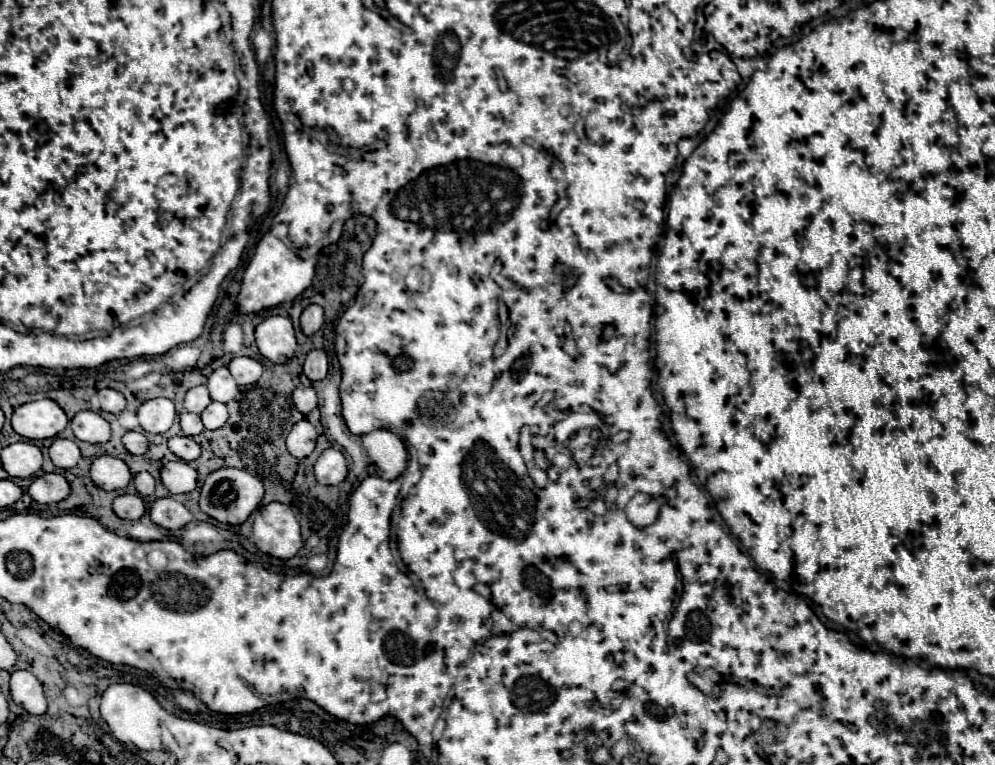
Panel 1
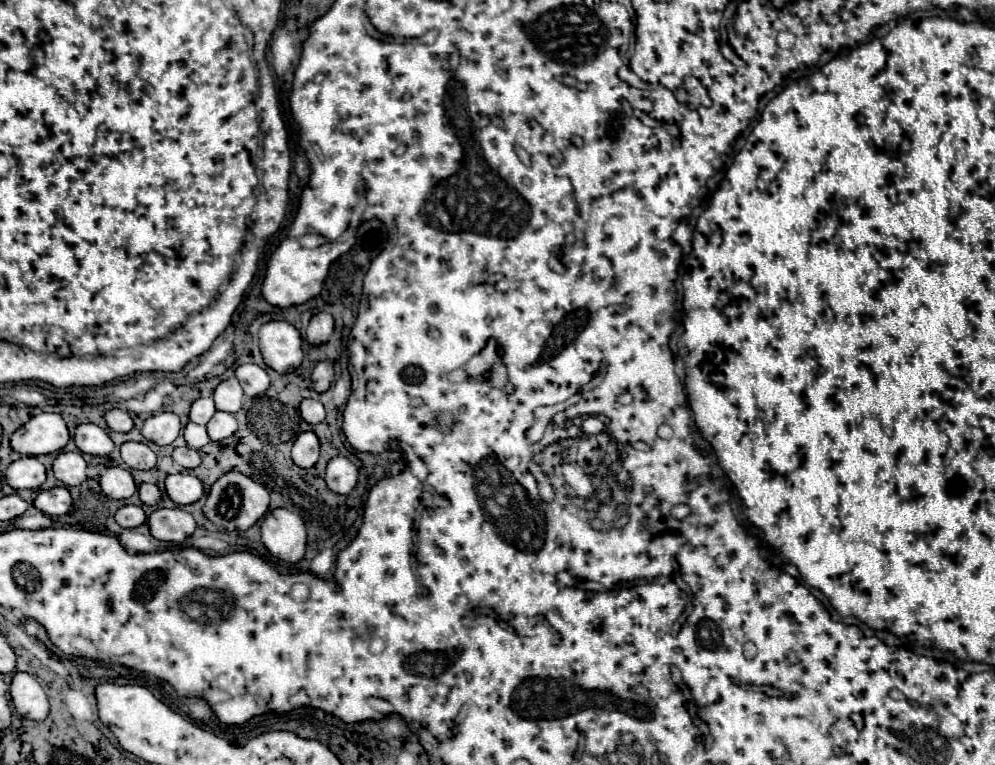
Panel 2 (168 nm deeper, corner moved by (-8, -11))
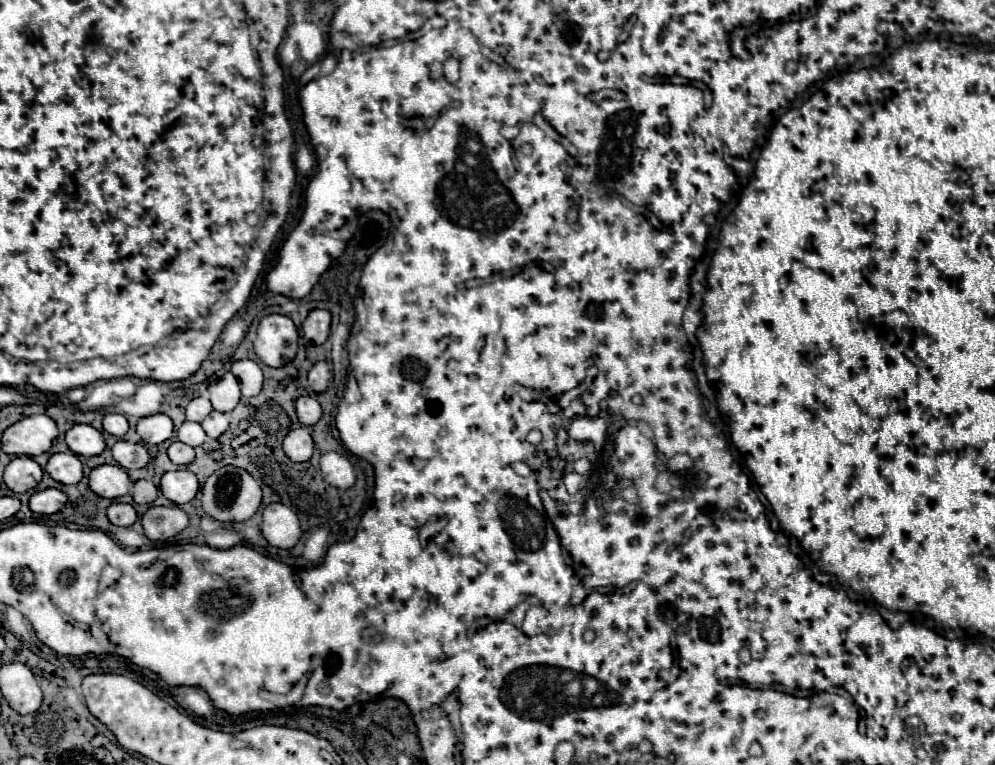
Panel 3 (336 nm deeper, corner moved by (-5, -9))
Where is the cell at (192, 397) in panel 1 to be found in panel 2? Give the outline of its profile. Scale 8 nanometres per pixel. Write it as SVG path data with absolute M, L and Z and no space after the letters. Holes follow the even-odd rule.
M200 398L190 408L190 422L208 424L208 420L214 416L214 412L216 412L214 400L212 398Z

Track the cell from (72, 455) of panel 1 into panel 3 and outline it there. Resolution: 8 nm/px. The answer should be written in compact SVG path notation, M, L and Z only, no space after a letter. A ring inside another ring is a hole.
M53 454L47 462L47 472L61 484L79 484L83 478L83 466L77 454Z

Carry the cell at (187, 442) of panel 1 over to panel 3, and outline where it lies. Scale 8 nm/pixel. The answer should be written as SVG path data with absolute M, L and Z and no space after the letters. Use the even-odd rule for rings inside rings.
M173 442L173 444L169 446L167 454L169 454L171 462L173 462L173 464L179 464L179 466L187 466L187 464L191 464L191 462L195 460L193 448L187 446L187 444L183 444L183 442Z

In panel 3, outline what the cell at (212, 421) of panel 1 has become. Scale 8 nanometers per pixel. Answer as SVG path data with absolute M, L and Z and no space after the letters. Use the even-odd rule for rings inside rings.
M213 410L213 412L201 422L201 426L203 426L203 430L205 430L205 434L207 434L209 438L219 438L219 436L229 428L229 418L227 418L227 414Z

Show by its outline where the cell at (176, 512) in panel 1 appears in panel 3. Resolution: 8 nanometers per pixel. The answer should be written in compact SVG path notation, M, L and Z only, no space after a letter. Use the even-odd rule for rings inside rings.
M151 506L141 522L147 538L169 540L189 526L189 516L179 506Z

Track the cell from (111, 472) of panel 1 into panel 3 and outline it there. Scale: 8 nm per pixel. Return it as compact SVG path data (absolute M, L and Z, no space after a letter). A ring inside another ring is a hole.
M97 466L91 470L89 486L97 496L103 498L119 498L129 494L131 480L121 466Z

